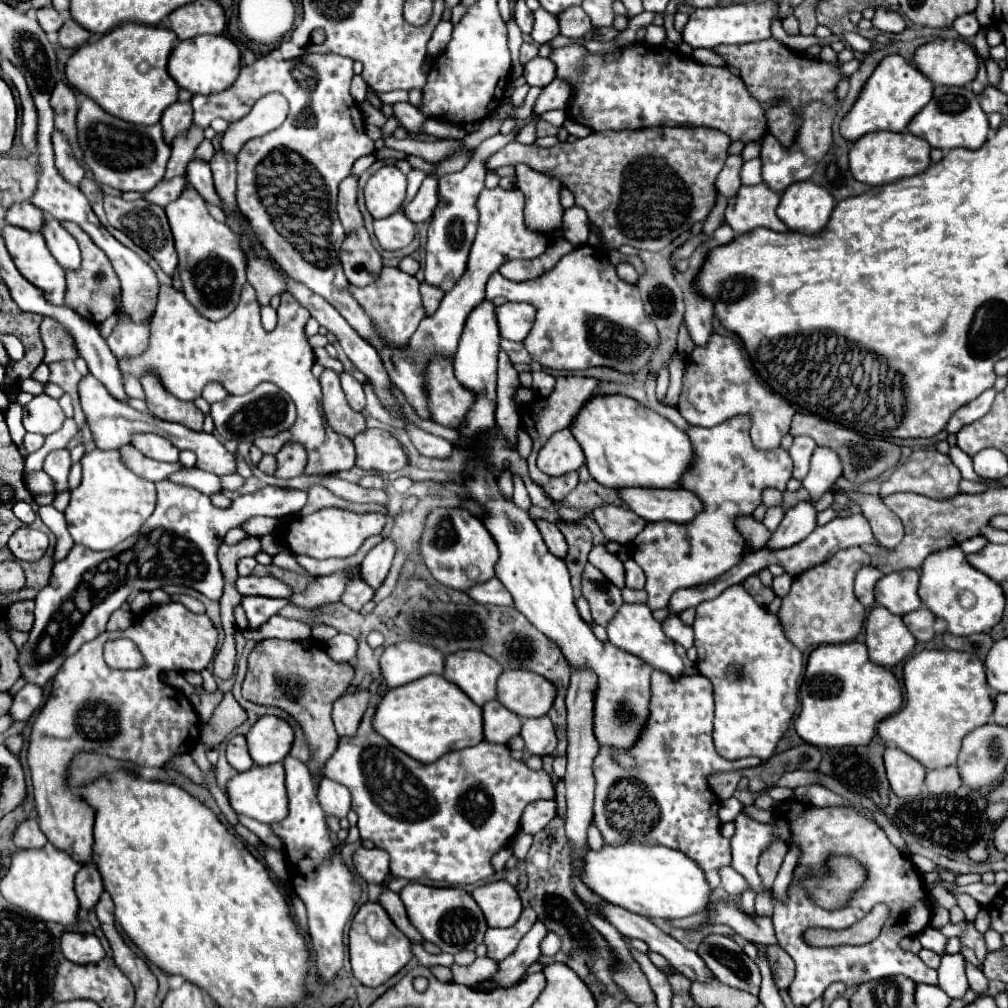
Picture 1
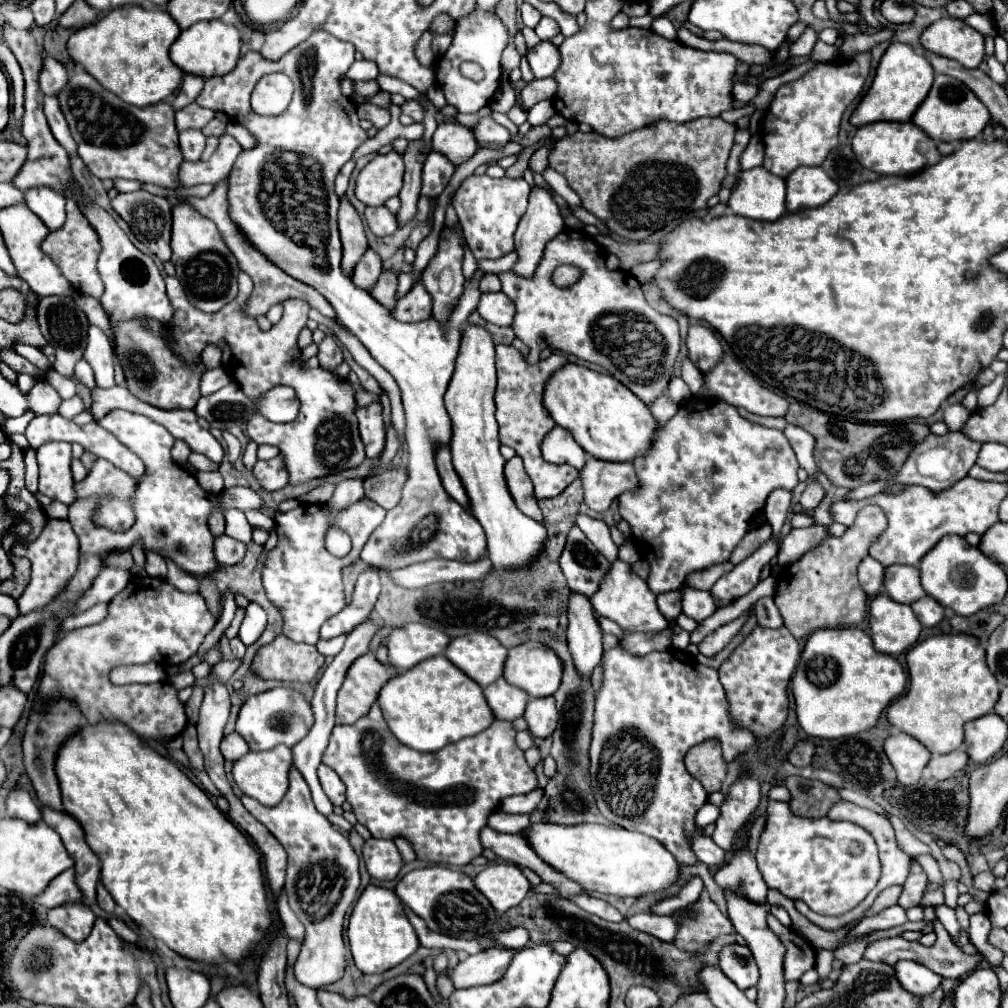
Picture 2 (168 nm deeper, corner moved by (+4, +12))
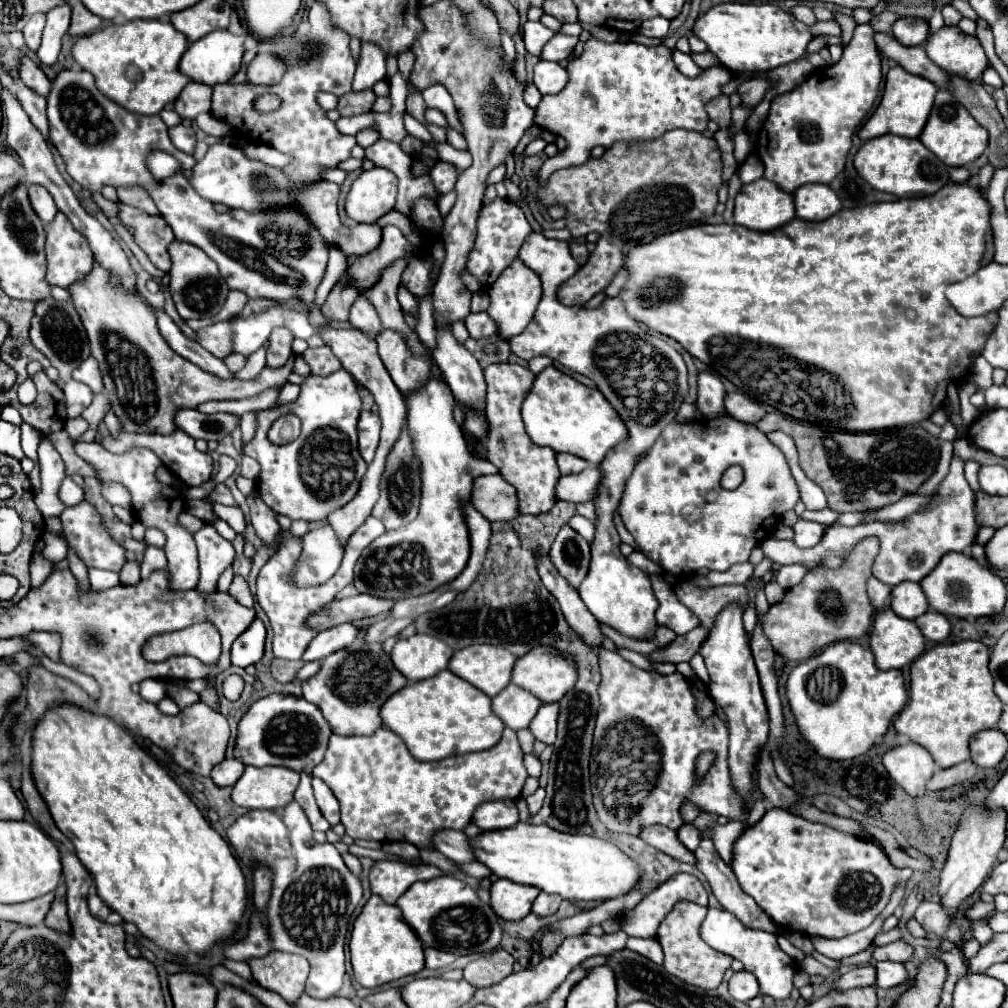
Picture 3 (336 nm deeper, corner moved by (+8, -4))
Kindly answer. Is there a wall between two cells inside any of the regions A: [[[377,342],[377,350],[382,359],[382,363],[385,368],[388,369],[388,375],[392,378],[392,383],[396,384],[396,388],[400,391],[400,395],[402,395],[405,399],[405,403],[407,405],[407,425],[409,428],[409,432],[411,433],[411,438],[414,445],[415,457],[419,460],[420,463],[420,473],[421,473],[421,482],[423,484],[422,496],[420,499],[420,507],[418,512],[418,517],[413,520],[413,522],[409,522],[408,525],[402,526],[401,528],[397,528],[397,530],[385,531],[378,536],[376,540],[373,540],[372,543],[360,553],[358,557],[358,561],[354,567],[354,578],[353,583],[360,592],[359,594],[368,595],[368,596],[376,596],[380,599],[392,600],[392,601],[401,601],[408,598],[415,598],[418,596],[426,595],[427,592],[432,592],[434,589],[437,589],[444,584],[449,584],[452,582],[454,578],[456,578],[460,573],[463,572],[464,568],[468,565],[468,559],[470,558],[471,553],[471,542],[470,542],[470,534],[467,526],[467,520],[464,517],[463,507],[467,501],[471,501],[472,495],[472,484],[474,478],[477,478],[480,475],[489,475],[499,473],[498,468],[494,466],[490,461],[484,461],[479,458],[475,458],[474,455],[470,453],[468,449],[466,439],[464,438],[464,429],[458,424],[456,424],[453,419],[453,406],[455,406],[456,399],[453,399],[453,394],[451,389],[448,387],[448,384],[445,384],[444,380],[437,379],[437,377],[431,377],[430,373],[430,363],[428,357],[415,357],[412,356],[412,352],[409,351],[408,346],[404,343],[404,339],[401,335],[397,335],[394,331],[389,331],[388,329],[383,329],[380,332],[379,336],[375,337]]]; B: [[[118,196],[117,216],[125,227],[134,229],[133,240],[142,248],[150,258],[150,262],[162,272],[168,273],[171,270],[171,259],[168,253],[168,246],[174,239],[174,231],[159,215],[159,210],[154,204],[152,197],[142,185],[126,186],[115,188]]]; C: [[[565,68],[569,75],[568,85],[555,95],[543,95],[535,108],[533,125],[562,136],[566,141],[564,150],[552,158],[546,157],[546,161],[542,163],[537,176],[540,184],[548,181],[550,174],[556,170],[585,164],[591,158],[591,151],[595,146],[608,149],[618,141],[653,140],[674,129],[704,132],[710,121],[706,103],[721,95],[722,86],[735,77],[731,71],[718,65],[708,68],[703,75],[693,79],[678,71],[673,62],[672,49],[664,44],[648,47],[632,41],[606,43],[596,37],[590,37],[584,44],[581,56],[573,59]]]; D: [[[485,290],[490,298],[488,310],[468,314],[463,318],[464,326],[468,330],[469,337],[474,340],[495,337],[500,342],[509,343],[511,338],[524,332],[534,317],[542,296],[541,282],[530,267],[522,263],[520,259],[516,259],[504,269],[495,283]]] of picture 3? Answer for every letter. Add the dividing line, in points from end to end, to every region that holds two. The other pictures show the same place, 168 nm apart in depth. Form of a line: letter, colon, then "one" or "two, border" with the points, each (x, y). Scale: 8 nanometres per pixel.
A: two, border (430, 376), (422, 387), (412, 391), (404, 398)
B: two, border (118, 202), (122, 201), (129, 205), (137, 206), (150, 214), (158, 215)
C: one
D: two, border (485, 312), (491, 317), (492, 323), (496, 327), (496, 337)

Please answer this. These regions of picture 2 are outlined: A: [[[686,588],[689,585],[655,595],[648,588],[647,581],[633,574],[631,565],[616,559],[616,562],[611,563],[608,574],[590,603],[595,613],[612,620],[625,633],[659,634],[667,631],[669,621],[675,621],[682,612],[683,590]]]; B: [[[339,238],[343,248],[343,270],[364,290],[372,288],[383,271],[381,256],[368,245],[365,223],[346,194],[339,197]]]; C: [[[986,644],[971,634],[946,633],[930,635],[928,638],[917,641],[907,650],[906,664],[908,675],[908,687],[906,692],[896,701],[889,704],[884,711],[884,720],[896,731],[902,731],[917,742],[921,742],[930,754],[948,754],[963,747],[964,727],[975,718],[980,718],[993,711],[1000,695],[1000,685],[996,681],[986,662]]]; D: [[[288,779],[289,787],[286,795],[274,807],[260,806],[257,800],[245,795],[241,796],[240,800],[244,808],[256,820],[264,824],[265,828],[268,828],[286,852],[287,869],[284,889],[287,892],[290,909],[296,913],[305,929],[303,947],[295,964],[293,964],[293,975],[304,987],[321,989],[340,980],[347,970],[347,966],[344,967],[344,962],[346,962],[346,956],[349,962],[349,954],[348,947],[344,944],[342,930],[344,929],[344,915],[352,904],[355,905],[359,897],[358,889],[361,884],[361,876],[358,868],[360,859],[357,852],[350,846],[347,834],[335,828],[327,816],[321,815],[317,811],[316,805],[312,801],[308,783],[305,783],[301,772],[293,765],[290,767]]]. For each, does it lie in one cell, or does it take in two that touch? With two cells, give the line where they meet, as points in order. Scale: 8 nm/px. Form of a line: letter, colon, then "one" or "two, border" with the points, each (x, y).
A: two, border (657, 595), (656, 605), (668, 621)
B: two, border (369, 245), (356, 261), (350, 276)
C: one
D: one

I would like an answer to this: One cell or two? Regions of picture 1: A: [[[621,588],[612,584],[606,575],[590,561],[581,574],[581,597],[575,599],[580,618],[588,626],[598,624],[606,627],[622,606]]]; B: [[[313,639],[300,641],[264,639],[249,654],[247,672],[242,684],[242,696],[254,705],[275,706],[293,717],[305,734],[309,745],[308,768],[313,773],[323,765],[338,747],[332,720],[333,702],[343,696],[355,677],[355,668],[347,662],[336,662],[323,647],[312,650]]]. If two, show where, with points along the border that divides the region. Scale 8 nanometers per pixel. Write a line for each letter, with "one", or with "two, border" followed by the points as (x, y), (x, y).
A: two, border (581, 597), (587, 601), (589, 612), (594, 622)
B: one

